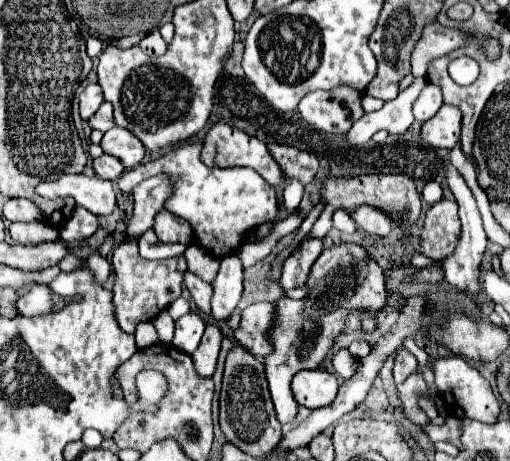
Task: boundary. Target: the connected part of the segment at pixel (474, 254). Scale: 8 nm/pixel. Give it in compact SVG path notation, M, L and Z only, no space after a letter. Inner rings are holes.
M449 165L447 167L447 185L459 205L459 219L461 219L461 233L459 233L459 241L457 241L457 249L453 251L453 255L449 255L445 261L443 261L443 269L445 269L445 279L459 291L465 291L467 295L471 297L479 297L481 295L481 265L483 265L483 259L485 259L485 251L487 251L487 235L483 231L483 225L481 225L481 215L479 215L479 209L477 209L477 203L473 199L473 193L471 189L467 187L463 175L453 167Z

